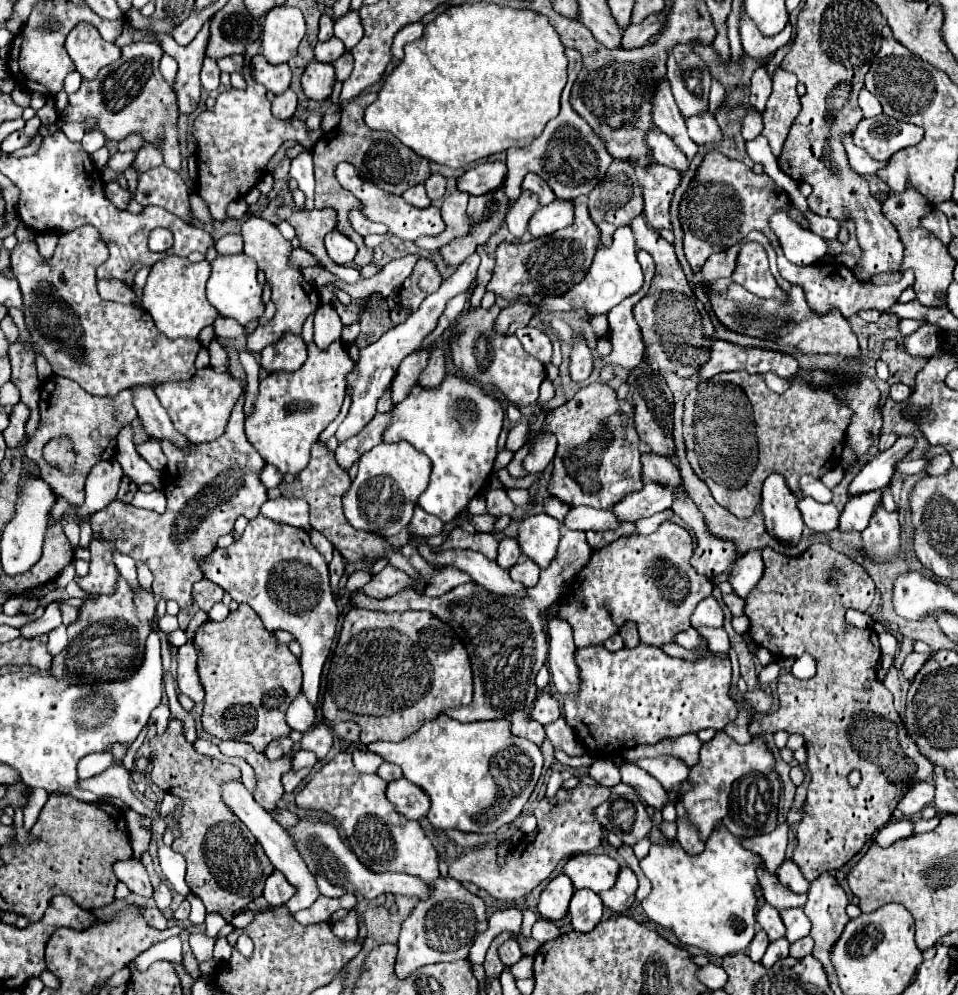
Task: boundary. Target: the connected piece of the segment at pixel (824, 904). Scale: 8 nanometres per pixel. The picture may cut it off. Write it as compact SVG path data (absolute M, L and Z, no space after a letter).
M821 873L813 883L811 883L811 887L809 887L809 893L807 893L807 905L805 905L805 915L811 919L811 925L813 925L813 929L811 929L811 937L813 937L813 941L815 941L815 947L813 947L813 955L825 965L825 969L827 969L827 973L829 973L829 977L833 979L833 965L831 965L831 959L829 959L829 949L833 947L833 943L839 939L839 935L841 935L841 931L843 931L843 927L847 925L847 921L849 921L849 917L847 917L847 913L845 913L845 907L847 907L847 895L845 895L845 891L841 889L841 885L835 881L835 877L831 877L829 873Z

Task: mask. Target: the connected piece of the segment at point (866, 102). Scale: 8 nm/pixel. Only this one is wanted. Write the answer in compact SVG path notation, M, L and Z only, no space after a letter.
M861 89L859 93L859 107L863 111L863 117L875 117L881 113L881 103L867 89Z

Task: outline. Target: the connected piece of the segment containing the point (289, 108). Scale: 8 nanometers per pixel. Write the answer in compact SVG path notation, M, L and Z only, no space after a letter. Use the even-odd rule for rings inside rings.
M289 89L281 95L277 95L271 105L273 105L273 115L277 119L291 119L295 113L295 107L297 107L297 95Z

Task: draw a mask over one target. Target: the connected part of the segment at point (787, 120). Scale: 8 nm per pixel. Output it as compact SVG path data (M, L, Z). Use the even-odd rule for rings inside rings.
M777 69L773 77L773 93L763 113L763 135L769 139L772 153L778 157L782 151L791 123L799 113L797 77L783 69Z

